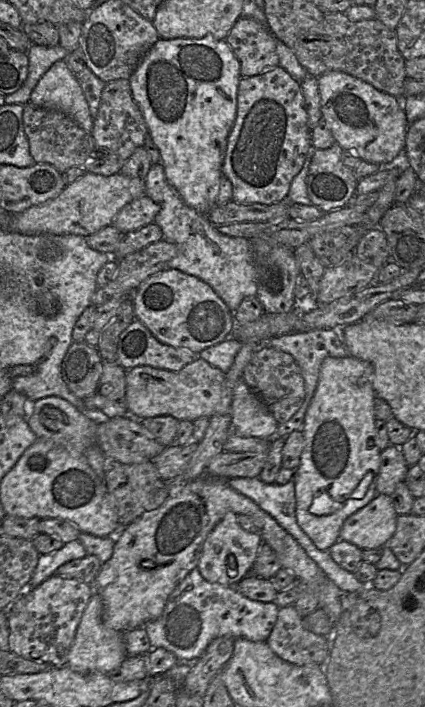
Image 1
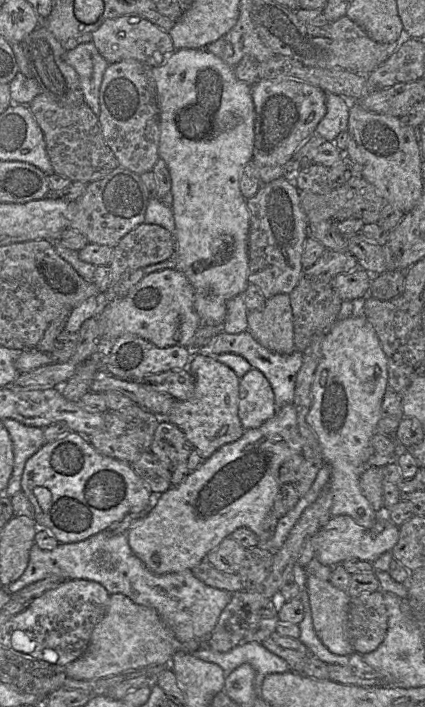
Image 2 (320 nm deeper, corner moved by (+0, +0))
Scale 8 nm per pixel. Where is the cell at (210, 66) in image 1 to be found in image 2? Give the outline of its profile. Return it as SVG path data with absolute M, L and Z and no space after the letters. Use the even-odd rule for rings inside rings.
M182 48L172 52L159 66L153 67L153 76L157 86L158 106L160 111L160 157L169 168L172 180L173 203L172 210L176 225L176 244L178 265L194 289L194 309L201 318L203 325L223 325L226 316L227 302L235 296L244 293L249 285L249 231L250 212L247 199L240 189L240 177L245 166L252 163L255 138L255 107L252 98L252 85L239 80L234 68L227 65L222 59L204 48Z

